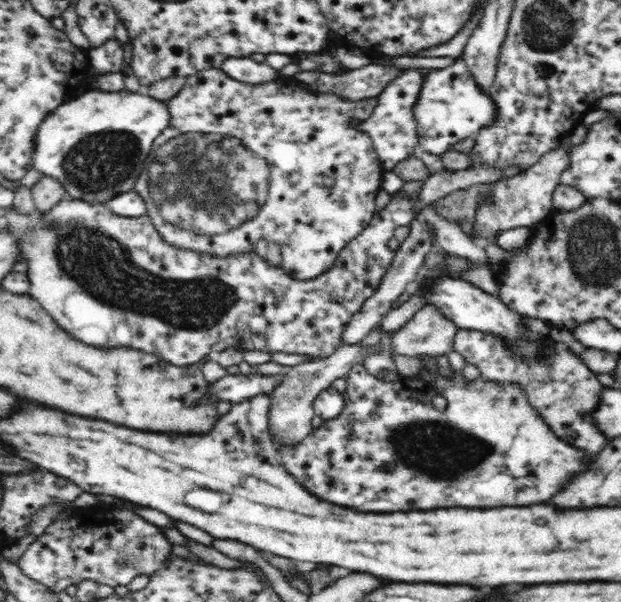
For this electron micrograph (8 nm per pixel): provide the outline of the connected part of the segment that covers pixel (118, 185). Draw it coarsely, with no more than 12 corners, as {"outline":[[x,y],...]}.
{"outline":[[89,89],[38,126],[31,166],[72,199],[132,191],[166,103]]}

